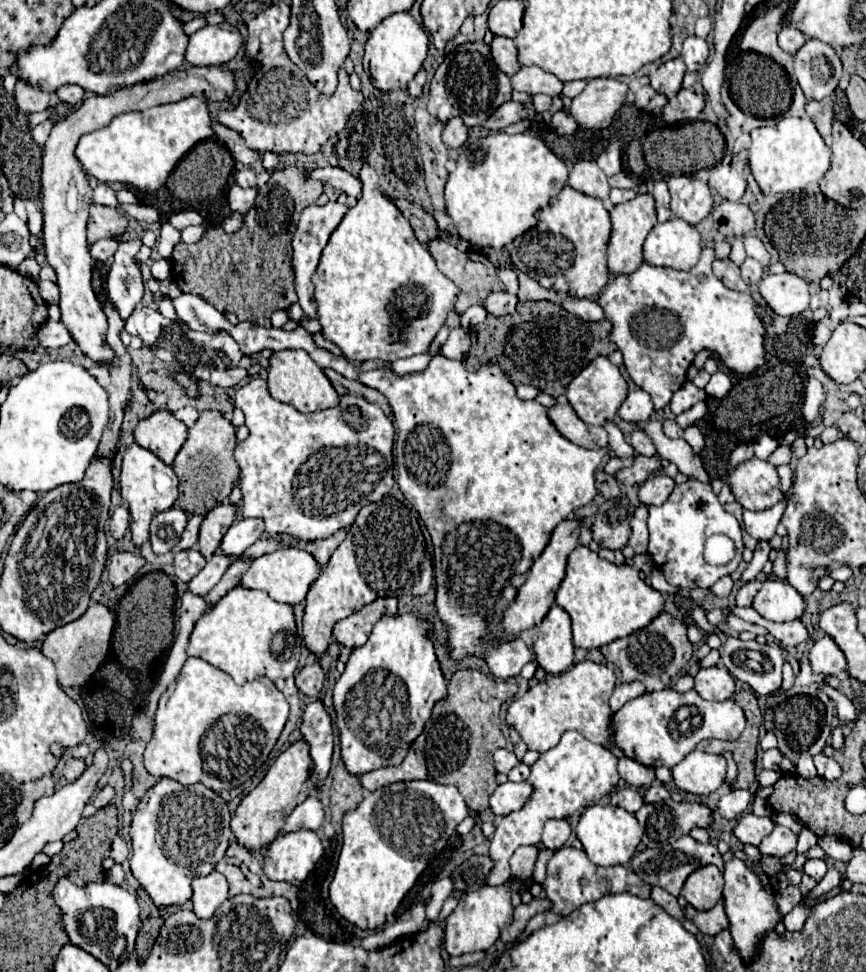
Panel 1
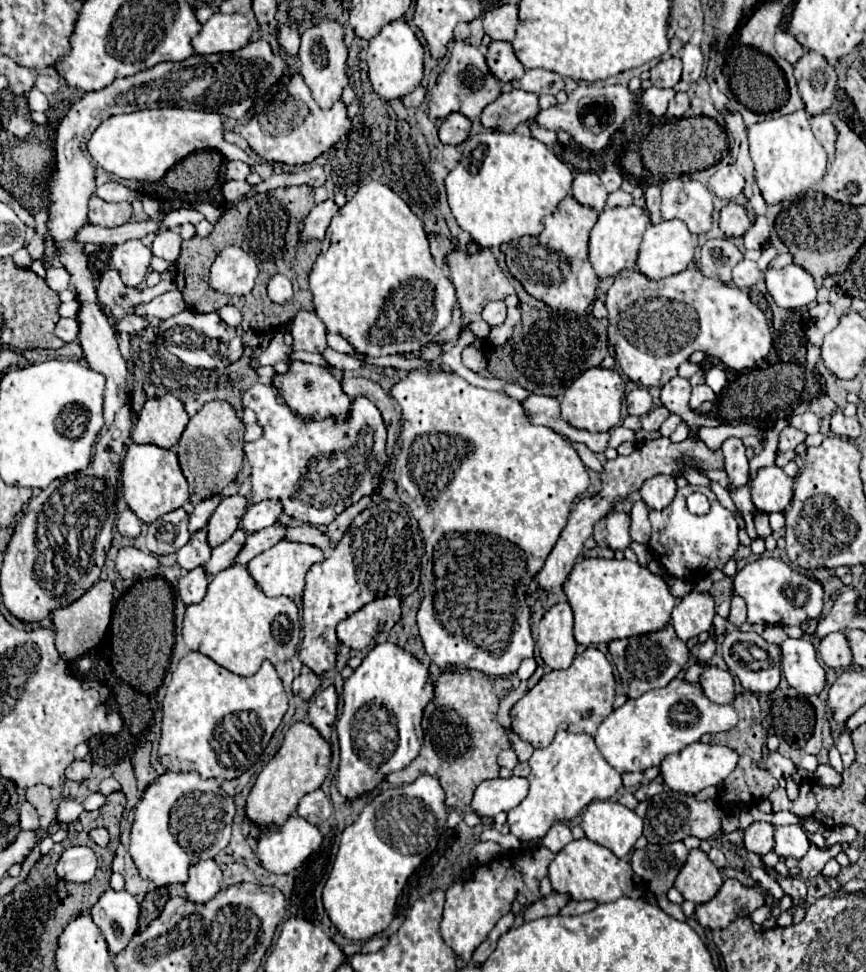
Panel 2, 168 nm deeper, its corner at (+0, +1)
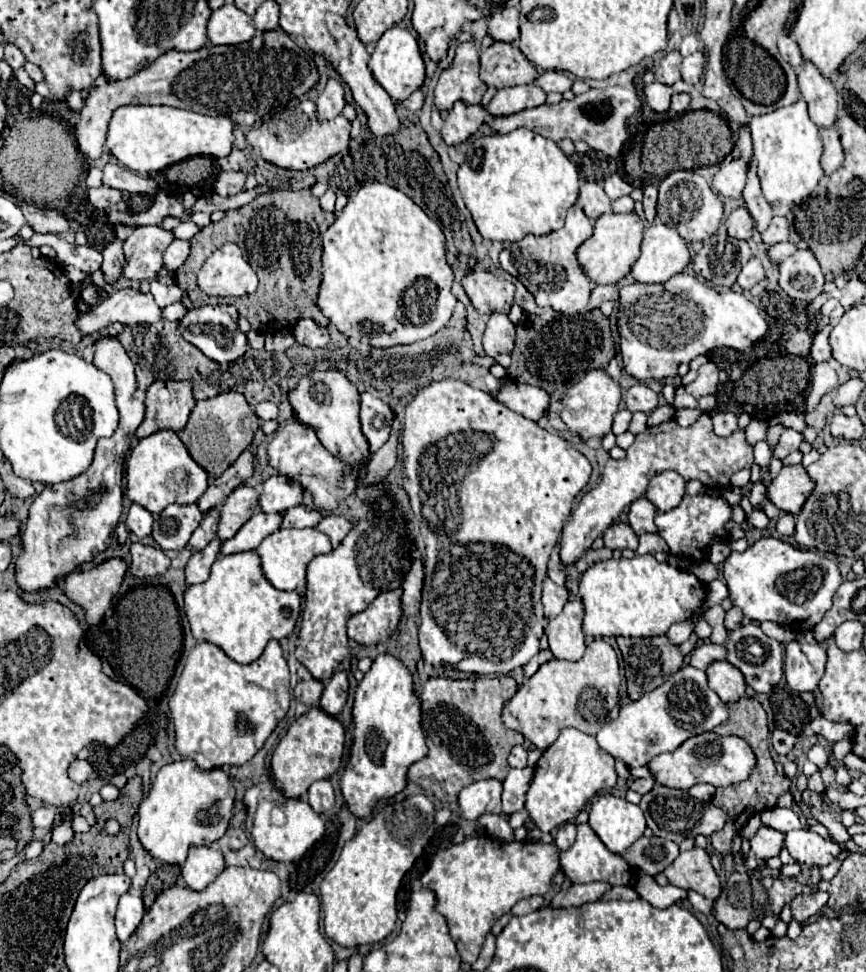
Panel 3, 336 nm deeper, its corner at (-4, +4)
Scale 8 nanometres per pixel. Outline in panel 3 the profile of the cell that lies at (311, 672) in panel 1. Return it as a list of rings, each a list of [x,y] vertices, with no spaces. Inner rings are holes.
[[[318,679],[298,681],[298,685],[294,687],[294,697],[296,697],[300,703],[304,703],[304,705],[314,707],[314,705],[318,705],[318,701],[320,701],[322,689],[324,689],[324,685],[322,685],[322,681],[318,681]]]

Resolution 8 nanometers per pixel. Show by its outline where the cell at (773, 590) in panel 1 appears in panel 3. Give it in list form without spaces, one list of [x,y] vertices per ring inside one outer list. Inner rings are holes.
[[[762,537],[744,553],[732,553],[724,561],[722,575],[732,603],[740,607],[748,619],[758,623],[774,621],[780,625],[794,621],[804,621],[808,625],[818,623],[832,607],[832,597],[842,583],[834,561],[816,551],[794,549],[776,537]]]

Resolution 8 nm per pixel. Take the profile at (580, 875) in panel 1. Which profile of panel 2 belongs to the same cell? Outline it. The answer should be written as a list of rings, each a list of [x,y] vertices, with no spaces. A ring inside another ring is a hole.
[[[588,838],[572,840],[564,850],[560,850],[550,864],[548,878],[556,892],[560,892],[560,894],[568,892],[572,896],[572,900],[596,900],[600,904],[614,902],[620,896],[640,898],[642,888],[646,890],[644,882],[634,876],[630,862],[616,858],[608,848],[596,844]]]

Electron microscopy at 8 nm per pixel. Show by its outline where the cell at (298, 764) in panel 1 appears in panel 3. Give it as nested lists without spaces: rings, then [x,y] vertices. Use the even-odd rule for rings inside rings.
[[[316,707],[300,715],[280,739],[272,755],[272,783],[276,789],[282,795],[288,795],[288,799],[300,799],[314,781],[330,779],[340,767],[344,739],[346,735],[340,721],[326,715],[322,709]]]

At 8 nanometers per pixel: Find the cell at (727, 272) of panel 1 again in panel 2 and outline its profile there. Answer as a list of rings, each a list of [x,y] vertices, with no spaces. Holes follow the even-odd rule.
[[[716,238],[708,240],[702,246],[700,254],[700,272],[708,278],[716,278],[720,282],[730,282],[732,280],[732,268],[744,258],[744,254],[728,240]]]

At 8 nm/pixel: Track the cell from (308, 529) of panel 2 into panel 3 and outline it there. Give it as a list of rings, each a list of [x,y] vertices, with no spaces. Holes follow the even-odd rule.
[[[330,515],[330,517],[324,517],[316,525],[316,529],[320,529],[322,533],[326,533],[330,537],[330,541],[332,541],[332,547],[336,549],[342,543],[342,539],[348,535],[348,531],[352,529],[352,525],[344,517],[340,517],[340,515]]]

